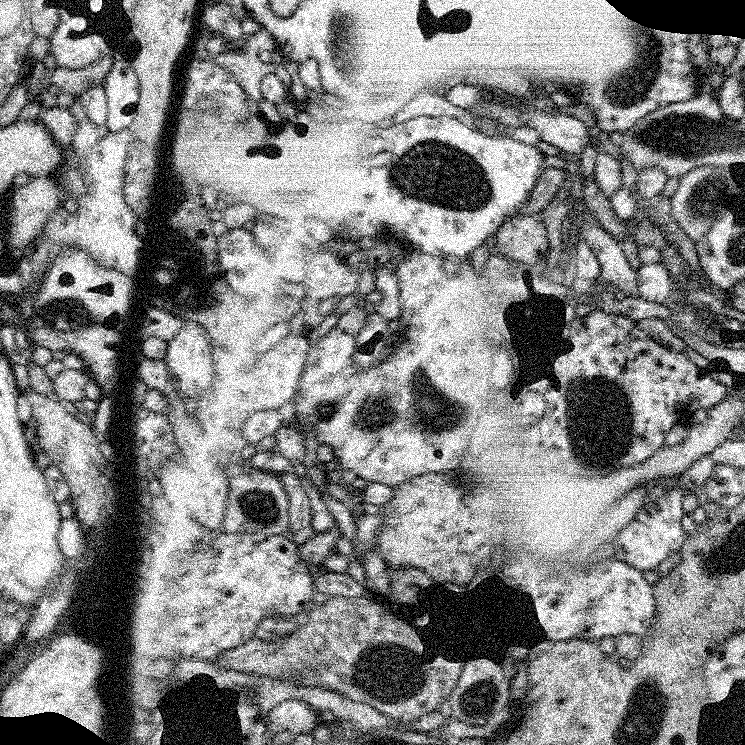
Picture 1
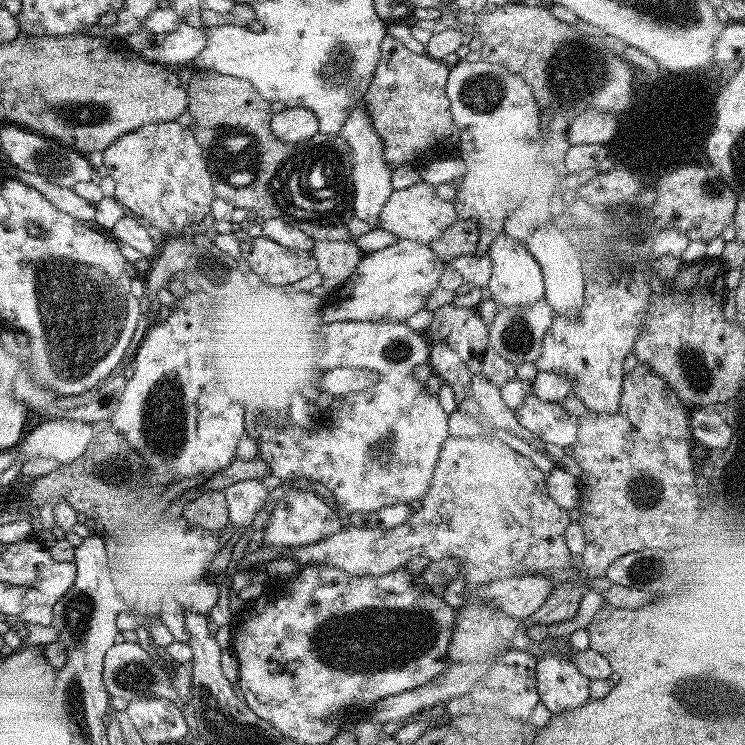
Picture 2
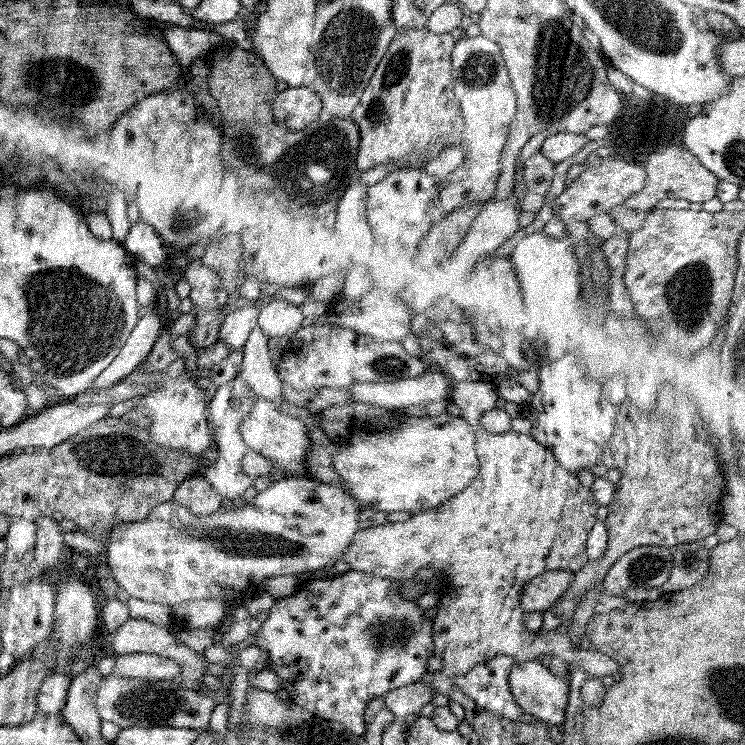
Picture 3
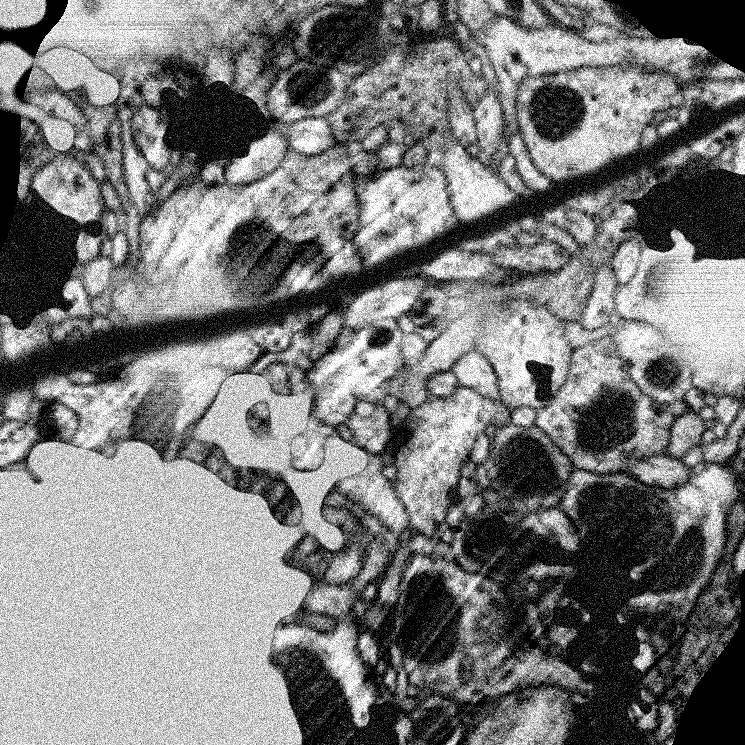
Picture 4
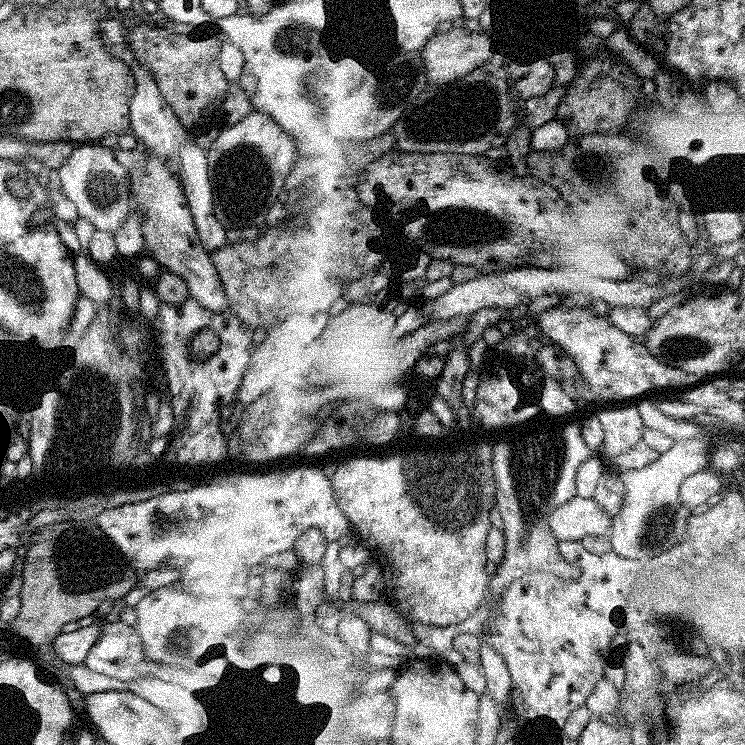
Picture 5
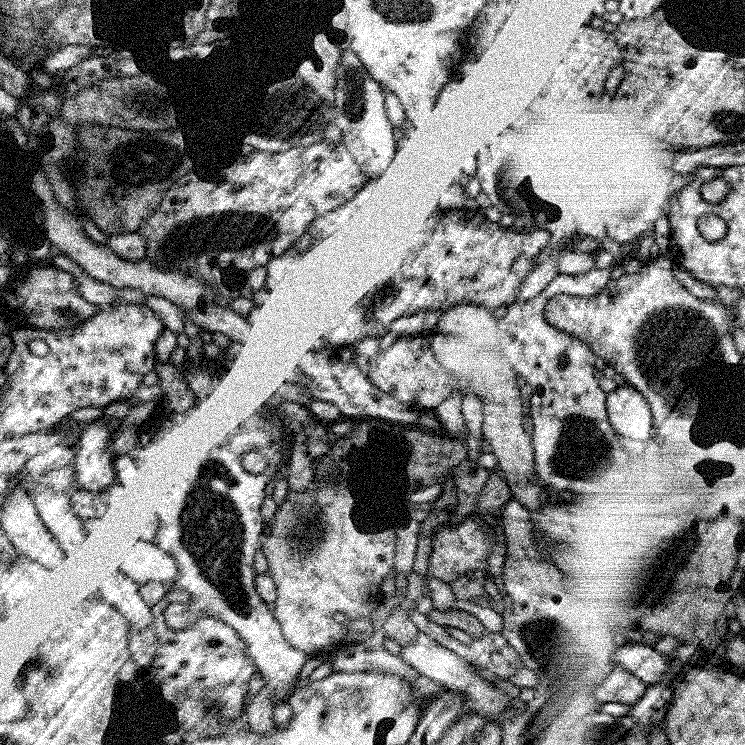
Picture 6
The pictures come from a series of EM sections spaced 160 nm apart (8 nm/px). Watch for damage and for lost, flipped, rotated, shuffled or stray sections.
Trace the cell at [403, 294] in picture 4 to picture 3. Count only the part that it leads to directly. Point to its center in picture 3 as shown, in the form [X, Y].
[434, 388]

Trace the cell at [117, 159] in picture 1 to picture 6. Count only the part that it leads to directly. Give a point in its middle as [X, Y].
[412, 31]

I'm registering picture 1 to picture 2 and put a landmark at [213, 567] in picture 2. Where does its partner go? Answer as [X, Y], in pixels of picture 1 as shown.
[559, 269]

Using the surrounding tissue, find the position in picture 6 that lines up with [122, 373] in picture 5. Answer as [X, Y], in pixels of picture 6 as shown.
[642, 321]

